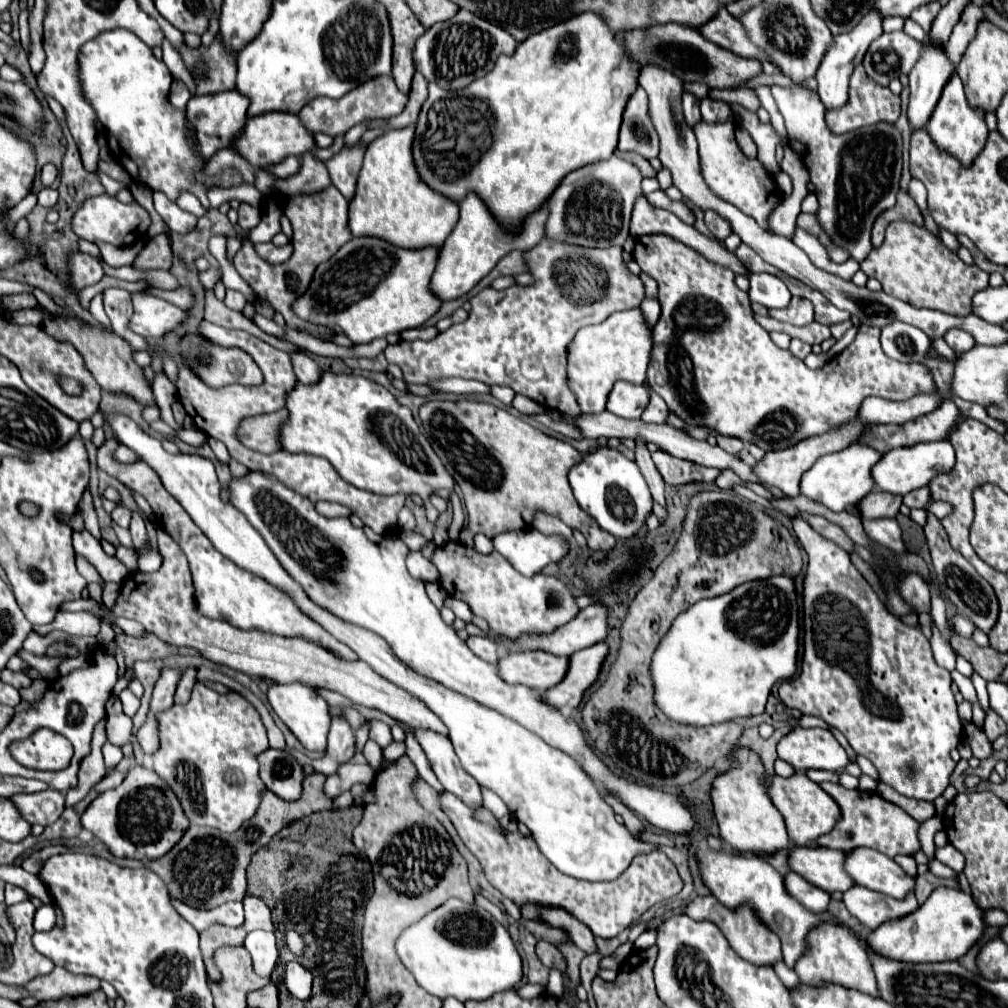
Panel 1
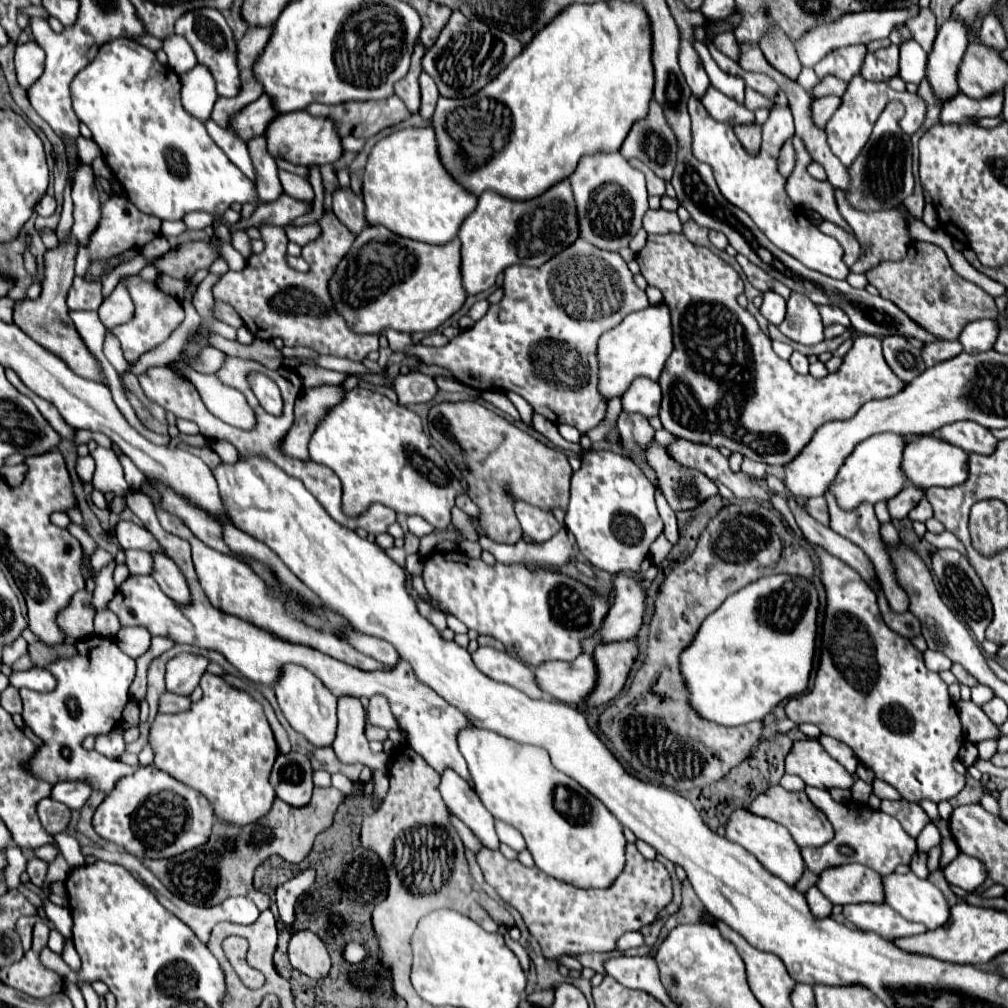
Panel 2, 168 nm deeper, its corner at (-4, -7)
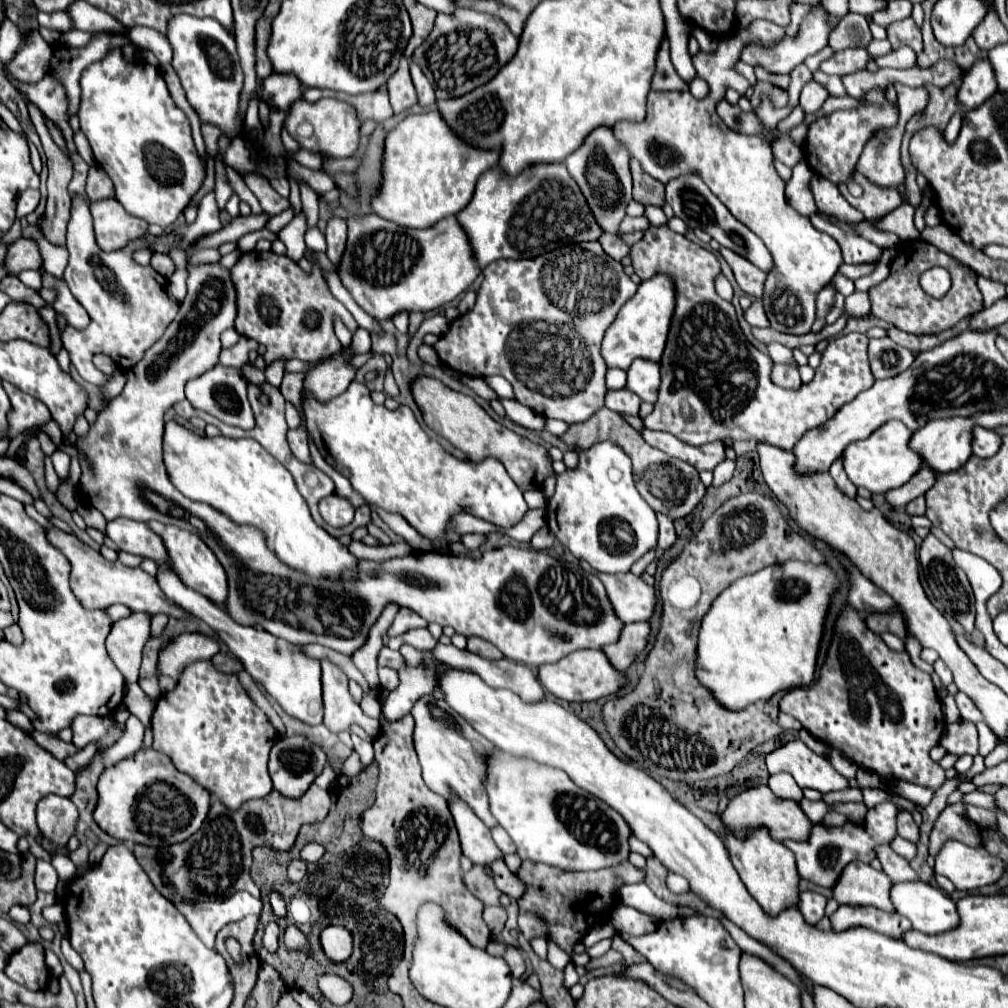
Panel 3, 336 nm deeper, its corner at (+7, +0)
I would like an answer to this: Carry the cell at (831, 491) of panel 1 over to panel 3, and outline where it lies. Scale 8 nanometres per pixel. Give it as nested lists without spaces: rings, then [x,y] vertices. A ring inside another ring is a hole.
[[[888,421],[880,429],[876,429],[870,437],[862,441],[854,441],[844,449],[842,465],[848,475],[848,479],[856,487],[866,487],[872,493],[886,493],[894,487],[904,485],[920,467],[922,459],[916,457],[916,453],[908,447],[910,431],[900,421]]]

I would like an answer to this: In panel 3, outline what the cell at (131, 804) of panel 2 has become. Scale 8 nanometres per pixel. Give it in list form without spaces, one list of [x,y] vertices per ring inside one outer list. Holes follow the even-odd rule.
[[[140,749],[136,755],[108,765],[100,775],[94,821],[114,839],[130,839],[140,845],[160,847],[182,843],[194,835],[206,819],[208,807],[210,793],[204,787],[186,773],[180,773],[166,755],[152,749]]]

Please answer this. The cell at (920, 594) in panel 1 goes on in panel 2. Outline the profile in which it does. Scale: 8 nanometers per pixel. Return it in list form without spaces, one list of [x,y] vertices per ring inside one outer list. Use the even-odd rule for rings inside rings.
[[[925,650],[925,652],[923,652],[923,660],[925,660],[925,666],[927,666],[931,672],[941,672],[941,670],[949,670],[949,668],[951,668],[951,660],[947,660],[947,658],[943,656],[943,652]]]

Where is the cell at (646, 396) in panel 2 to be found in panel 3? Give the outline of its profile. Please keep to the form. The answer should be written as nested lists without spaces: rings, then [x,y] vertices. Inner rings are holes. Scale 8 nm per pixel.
[[[636,359],[628,369],[626,389],[636,393],[642,401],[654,403],[658,387],[660,387],[660,365],[646,359]]]

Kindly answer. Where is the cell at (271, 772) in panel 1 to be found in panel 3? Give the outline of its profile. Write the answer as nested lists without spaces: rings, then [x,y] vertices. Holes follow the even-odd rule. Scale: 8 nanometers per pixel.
[[[294,735],[294,737],[284,737],[284,739],[276,741],[276,745],[270,751],[268,771],[270,771],[270,777],[272,777],[274,789],[278,793],[282,793],[284,797],[290,797],[290,799],[298,799],[306,793],[306,789],[316,779],[316,775],[320,775],[324,765],[326,765],[324,751],[318,745],[314,745],[308,737]]]

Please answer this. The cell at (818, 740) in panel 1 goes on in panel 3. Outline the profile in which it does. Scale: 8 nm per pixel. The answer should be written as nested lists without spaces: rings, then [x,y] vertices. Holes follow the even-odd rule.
[[[794,739],[786,745],[774,749],[766,757],[768,771],[774,773],[790,773],[798,787],[810,787],[820,793],[846,789],[848,781],[830,765],[830,761],[818,753],[814,753],[804,741]]]

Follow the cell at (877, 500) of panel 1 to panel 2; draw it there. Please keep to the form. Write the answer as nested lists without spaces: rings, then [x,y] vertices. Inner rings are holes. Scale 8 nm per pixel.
[[[915,484],[905,486],[895,498],[891,498],[891,500],[887,502],[891,518],[897,518],[897,520],[907,518],[909,510],[915,508],[923,496],[925,496],[925,490],[923,490],[923,488],[917,488]]]

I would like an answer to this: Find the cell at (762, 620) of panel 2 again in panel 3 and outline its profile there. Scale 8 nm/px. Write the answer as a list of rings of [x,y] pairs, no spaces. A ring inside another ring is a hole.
[[[786,561],[736,579],[714,599],[710,613],[704,615],[700,625],[694,667],[698,681],[712,691],[712,697],[716,697],[724,709],[732,711],[744,709],[756,701],[768,701],[778,691],[810,685],[816,671],[826,609],[836,583],[836,575],[826,565],[810,565],[802,561]]]

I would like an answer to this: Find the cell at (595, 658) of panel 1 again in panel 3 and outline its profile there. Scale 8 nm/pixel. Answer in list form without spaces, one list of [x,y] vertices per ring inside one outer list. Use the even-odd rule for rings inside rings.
[[[630,623],[624,625],[624,629],[620,631],[620,639],[616,643],[604,645],[602,651],[618,673],[624,673],[628,665],[636,659],[636,655],[644,649],[648,641],[648,633],[650,633],[648,623]]]

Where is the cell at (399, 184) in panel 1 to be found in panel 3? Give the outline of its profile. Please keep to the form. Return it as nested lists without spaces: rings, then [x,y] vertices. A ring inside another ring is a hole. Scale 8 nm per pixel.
[[[438,111],[408,115],[384,139],[382,183],[370,197],[376,215],[412,229],[428,229],[436,221],[462,211],[478,177],[498,163],[498,151],[472,149],[462,143],[444,123]]]

